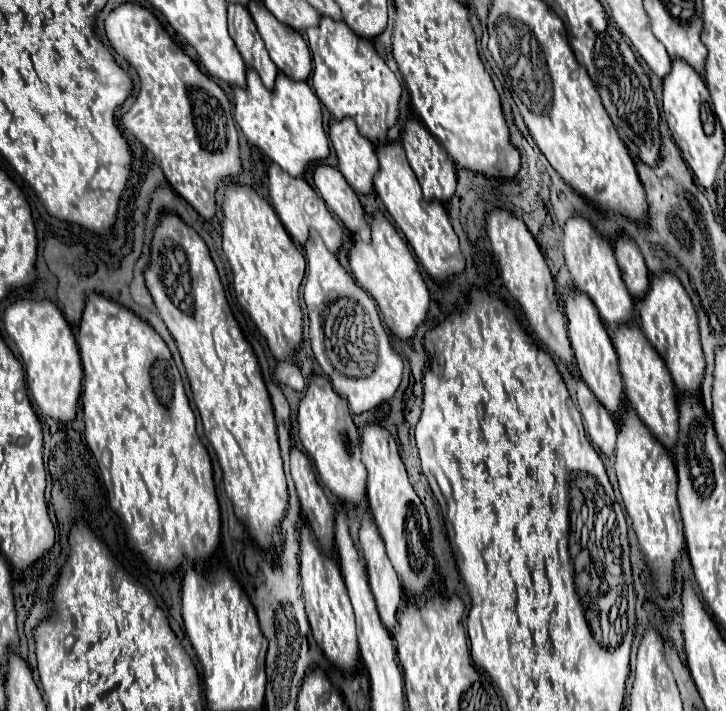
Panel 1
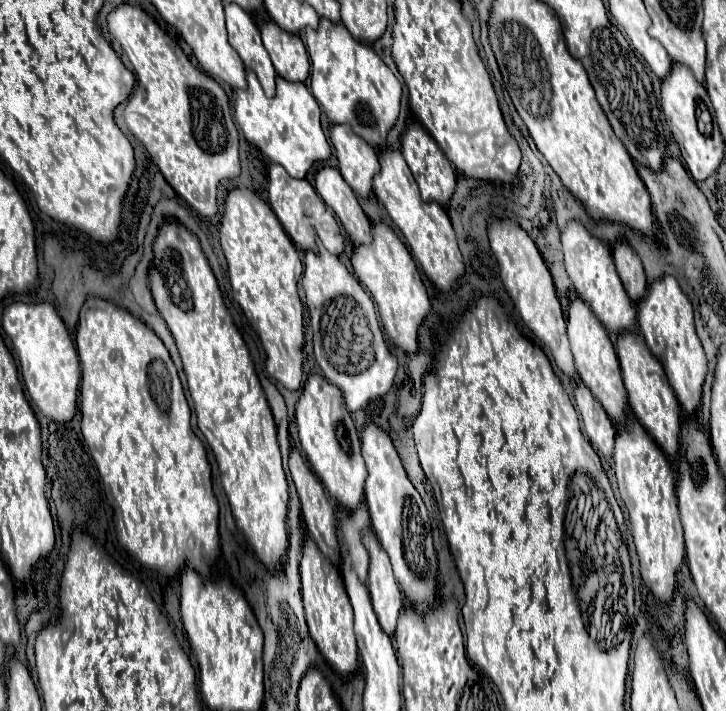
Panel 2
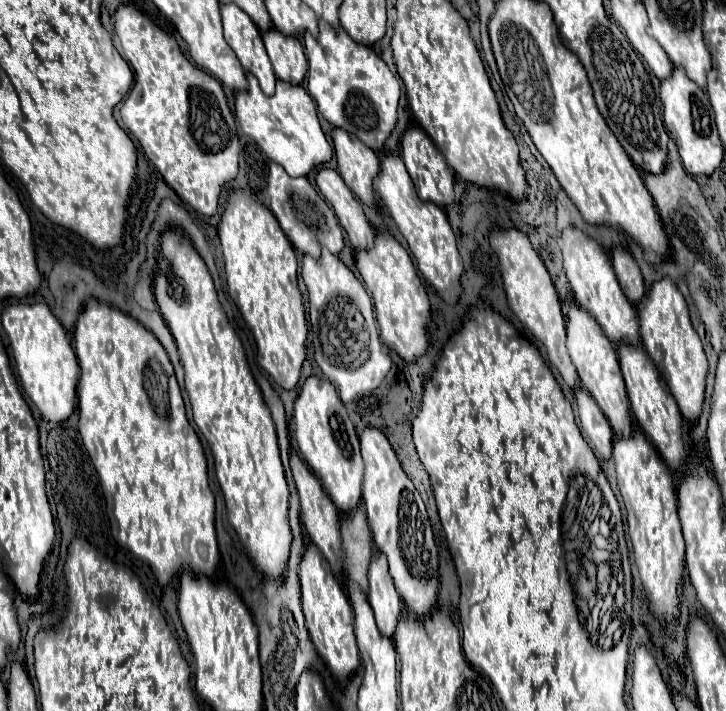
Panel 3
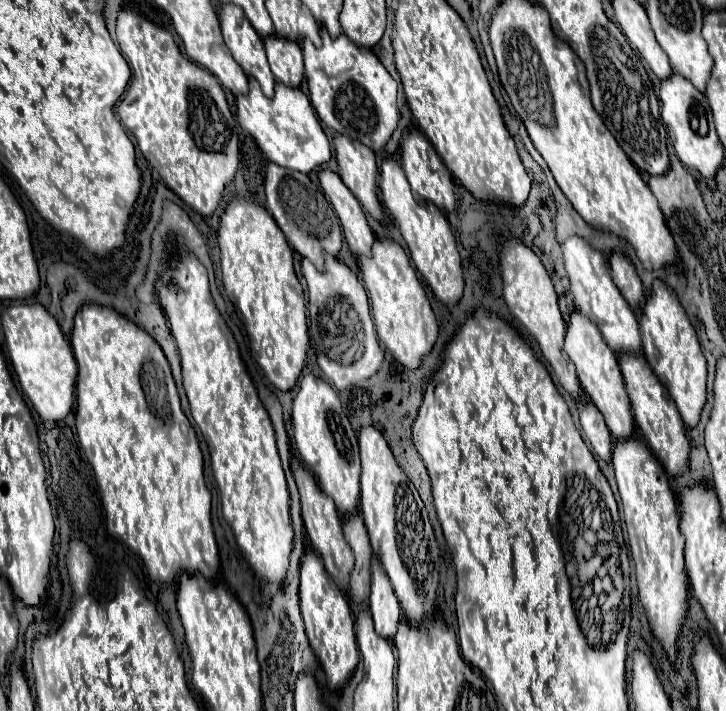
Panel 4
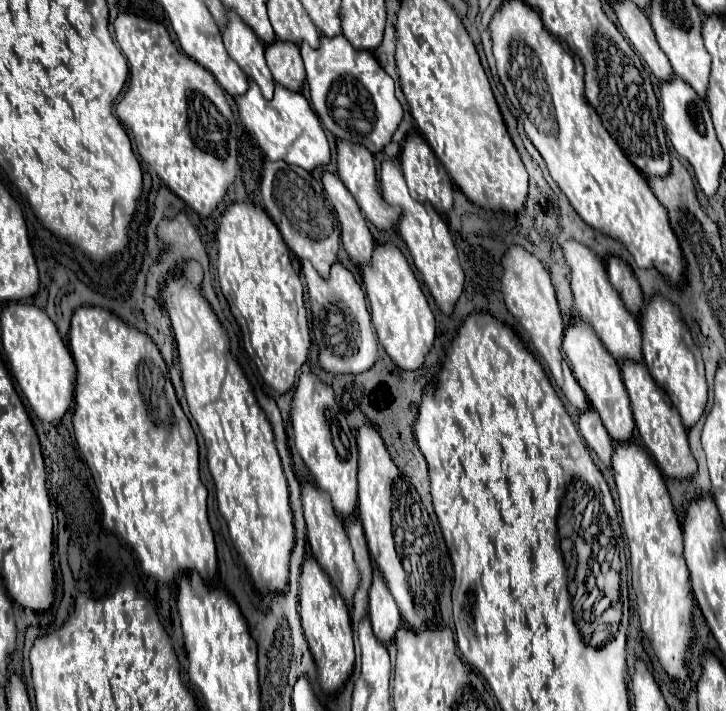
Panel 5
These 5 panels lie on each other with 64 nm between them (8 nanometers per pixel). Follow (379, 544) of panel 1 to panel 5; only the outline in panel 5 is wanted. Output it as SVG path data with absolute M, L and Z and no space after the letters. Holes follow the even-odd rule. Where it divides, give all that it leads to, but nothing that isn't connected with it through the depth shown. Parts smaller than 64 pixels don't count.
M374 568L374 580L370 588L370 612L368 618L372 622L372 630L376 638L382 644L388 644L394 640L396 630L402 626L402 618L398 612L398 606L388 592L388 586L384 584L384 578L380 576L380 570Z

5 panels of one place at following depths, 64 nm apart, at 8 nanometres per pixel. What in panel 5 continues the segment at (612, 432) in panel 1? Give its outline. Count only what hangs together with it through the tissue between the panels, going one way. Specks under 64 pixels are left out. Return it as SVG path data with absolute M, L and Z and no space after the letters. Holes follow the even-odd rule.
M594 408L580 414L578 430L580 430L582 438L586 440L586 444L596 452L600 462L610 468L612 438L608 436L608 432L606 432L606 428L604 428L604 424L602 424L602 420L600 420L600 416L598 416L598 412Z

